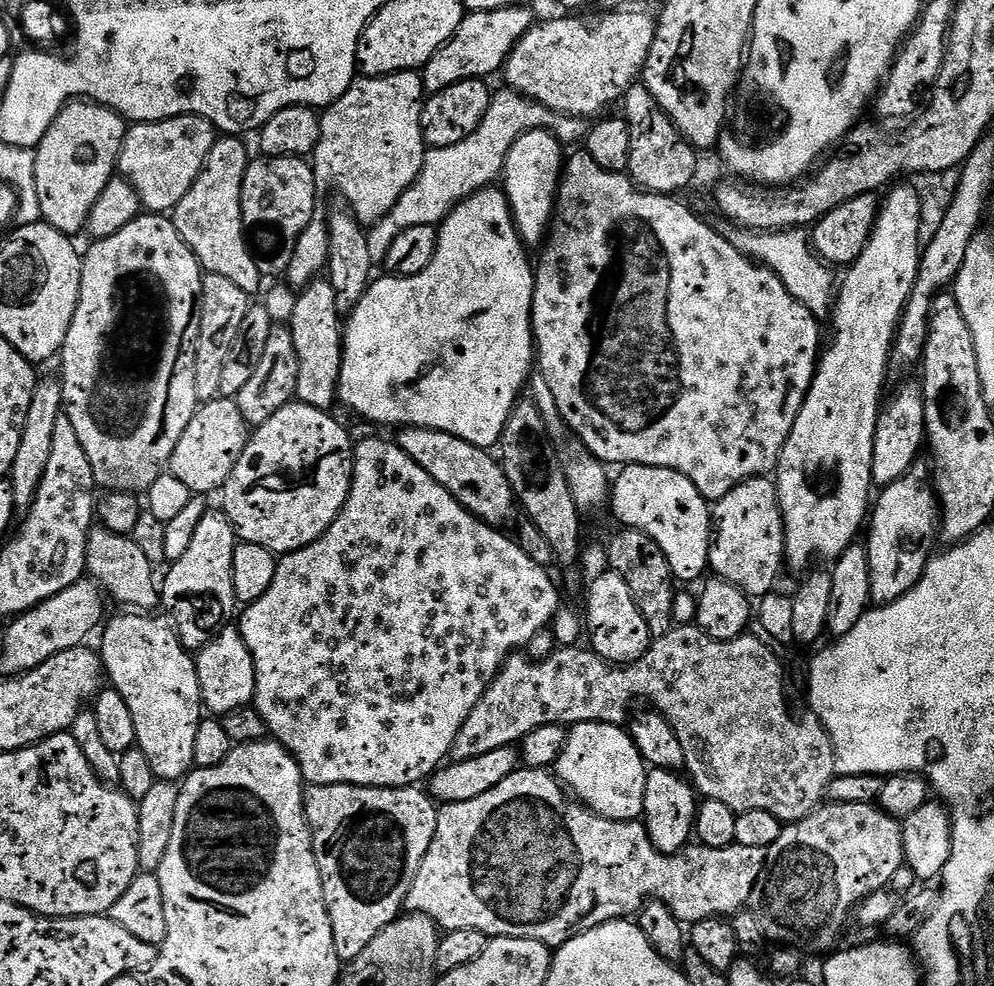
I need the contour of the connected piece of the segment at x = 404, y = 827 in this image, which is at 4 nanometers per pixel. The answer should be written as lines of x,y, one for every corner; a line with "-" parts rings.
308,784
305,787
304,809
306,810
308,825
312,831
314,854
318,858
318,870
322,874
322,890
334,930
334,946
338,958
342,962
358,958
358,954
362,954
362,950
366,950
366,946
370,946
370,942
374,942
376,935
386,926
390,926
390,922
394,922
397,916
401,915
406,894
418,874
418,866
422,866
422,858
426,858
426,850
430,850
430,842
436,833
437,801
433,800
427,791
419,792
420,790
416,786
410,788
367,788
357,784

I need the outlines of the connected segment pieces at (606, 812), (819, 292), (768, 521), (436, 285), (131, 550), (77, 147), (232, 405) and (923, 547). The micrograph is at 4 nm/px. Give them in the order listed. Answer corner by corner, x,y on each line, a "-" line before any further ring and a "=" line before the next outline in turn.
598,722
571,725
566,746
554,765
556,779
575,799
611,820
640,820
643,817
649,771
627,727
=
721,219
718,231
726,242
730,242
743,256
751,258
755,263
768,268
806,306
817,318
829,315
834,304
834,280
829,265
825,264
815,252
812,251
810,236
807,231
800,228
786,228
778,232
759,232
757,228
742,228
730,220
=
768,476
743,480
726,498
715,501
708,566
719,579
734,582
750,597
761,598
777,587
780,567
783,569
785,564
784,519
775,483
=
489,186
476,191
468,196
464,201
457,203
449,212
448,217
439,225
436,233
436,253
430,262
430,266
426,266
426,270
422,270
422,274
414,274
413,276
393,276
391,274
385,275
385,280
380,278
373,279
369,284
367,292
358,302
358,306
347,317
346,327
343,329
344,333
344,358
340,361
340,390
338,393
339,403
345,404
348,408
353,408
360,416
365,416
368,420
373,420
376,424
396,424
395,426
411,426
414,428
433,428
434,430
442,430
446,434
454,434
458,438
462,438
466,442
470,442
479,448
486,448
489,450
495,449
501,443
501,436
503,428
506,426
507,420
511,416
512,408
515,406
516,401
522,396
525,391
526,385
530,380
530,373
534,368
534,337
532,335
532,295
536,289
536,277
534,275
533,261
528,261
529,249
526,247
523,240
521,240
516,223
512,217
512,208
508,205
508,197
504,195
499,187
=
96,526
88,533
88,566
87,575
109,597
120,604
128,604
132,610
152,610
161,603
162,592
158,587
158,576
155,576
154,565
146,558
142,549
131,535
123,532
111,532
103,526
=
77,98
54,118
50,130
36,145
36,185
43,223
65,234
85,231
88,215
98,194
114,179
124,145
126,121
114,109
=
217,398
201,403
190,418
190,426
182,430
182,438
178,438
178,446
174,446
167,471
193,494
219,493
234,466
238,466
238,458
242,458
242,450
246,450
249,435
250,426
242,416
242,410
238,410
235,399
=
918,462
906,475
898,478
898,482
883,489
879,495
877,500
875,497
874,507
870,512
870,523
866,528
866,547
870,558
870,594
872,604
876,606
892,604
923,578
924,568
934,555
932,547
935,546
936,540
938,541
938,497
929,465
927,468
924,462

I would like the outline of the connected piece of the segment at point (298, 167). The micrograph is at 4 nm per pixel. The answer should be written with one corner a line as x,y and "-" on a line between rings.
257,155
249,163
246,178
242,182
242,214
244,218
260,220
262,222
277,223
287,235
299,237
312,220
317,219
316,212
316,173
313,165
303,156
266,156

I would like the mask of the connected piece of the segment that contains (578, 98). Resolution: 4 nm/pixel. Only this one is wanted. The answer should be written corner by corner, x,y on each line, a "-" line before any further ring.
608,10
597,20
579,20
579,15
568,14
565,20
533,23
502,69
502,76
508,79
507,87
565,116
589,118
600,114
595,112
615,100
617,103
641,79
654,42
657,17
628,11

